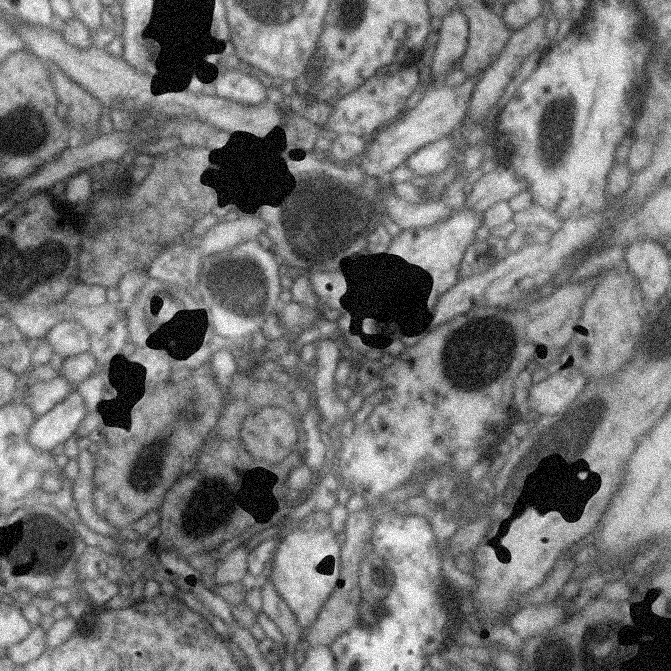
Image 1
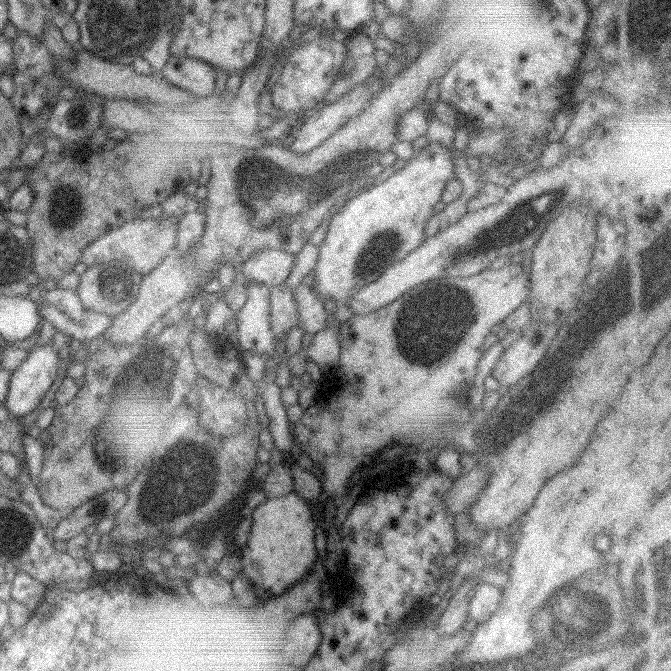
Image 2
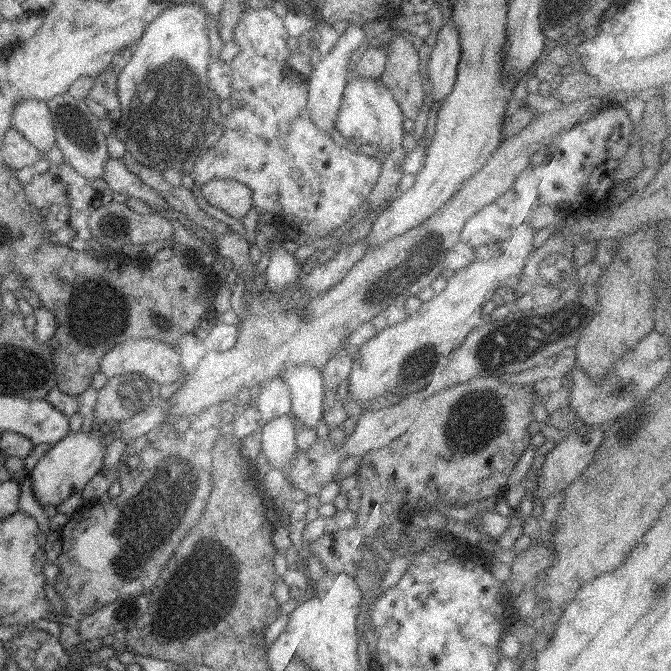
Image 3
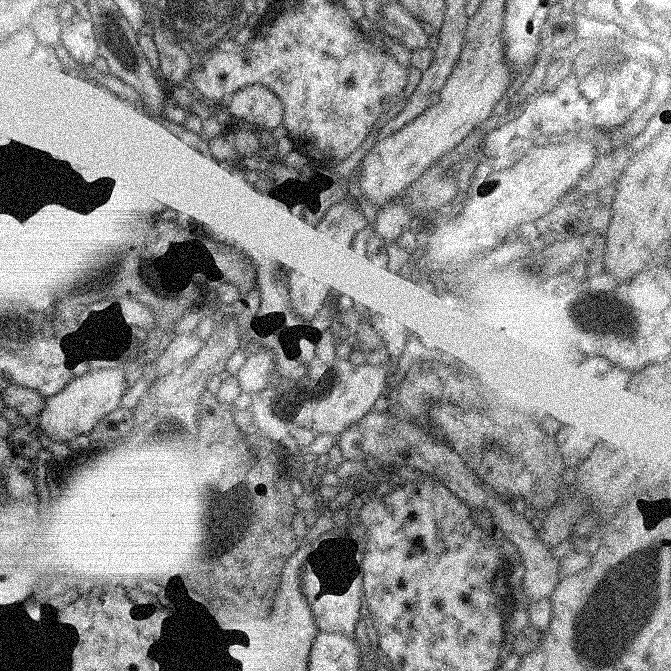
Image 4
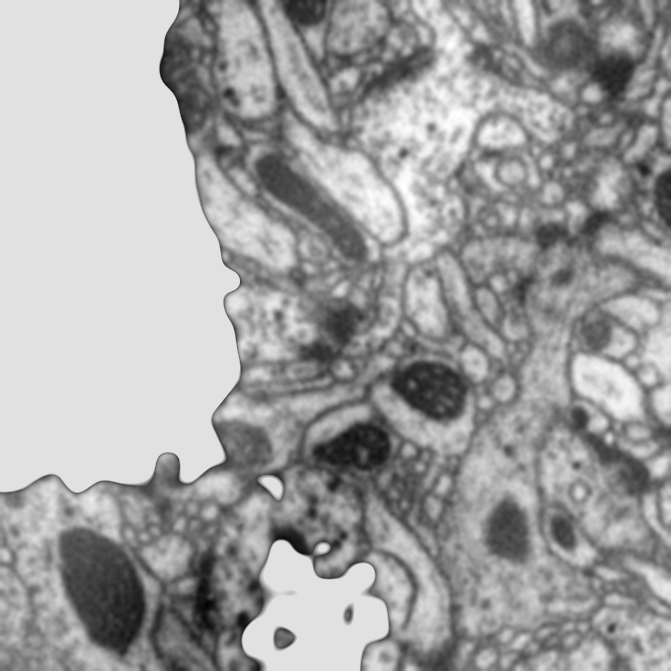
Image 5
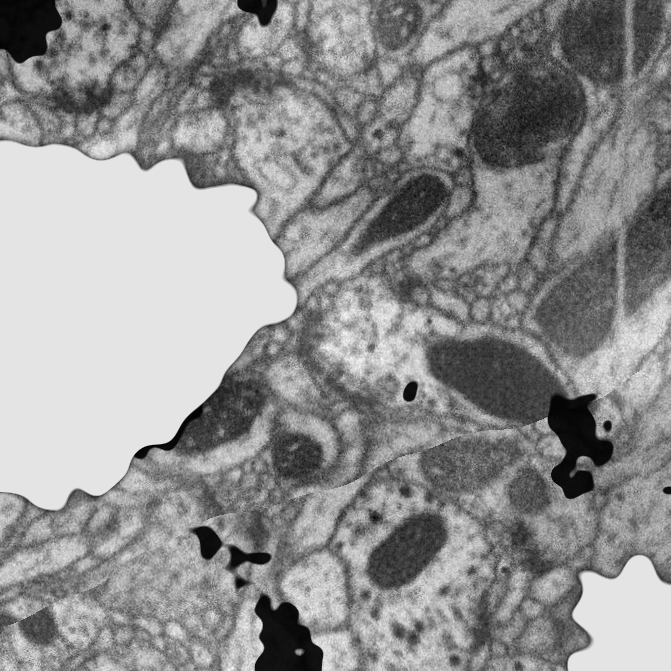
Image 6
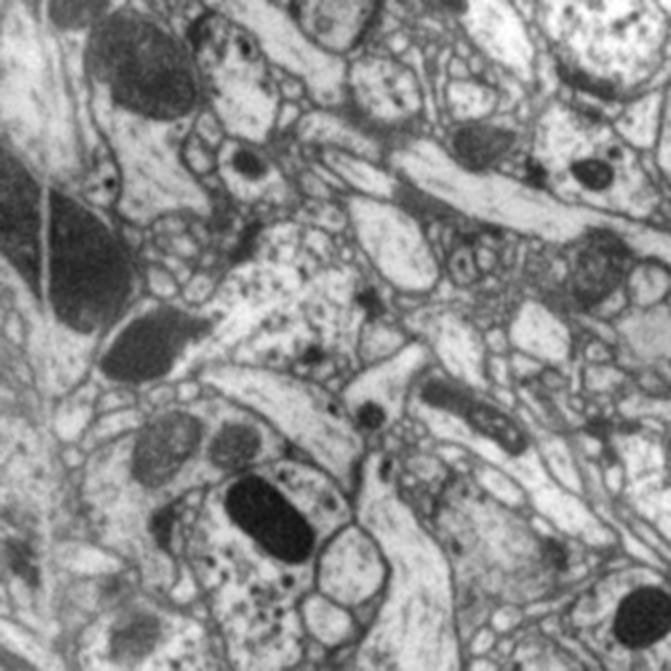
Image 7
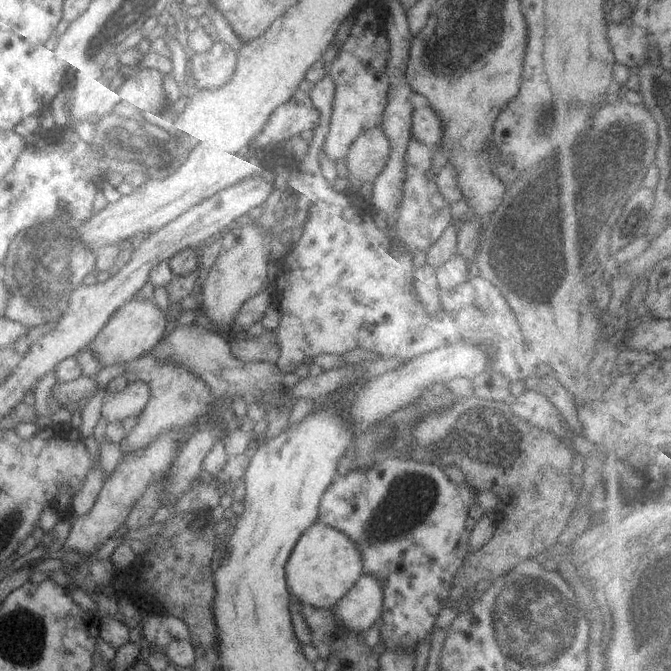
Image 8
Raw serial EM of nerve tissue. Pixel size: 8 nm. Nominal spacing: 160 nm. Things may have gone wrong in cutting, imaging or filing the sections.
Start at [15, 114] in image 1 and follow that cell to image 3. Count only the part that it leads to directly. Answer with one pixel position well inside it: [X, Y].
[98, 302]

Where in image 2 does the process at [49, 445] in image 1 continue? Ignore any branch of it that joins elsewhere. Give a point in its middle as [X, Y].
[29, 383]

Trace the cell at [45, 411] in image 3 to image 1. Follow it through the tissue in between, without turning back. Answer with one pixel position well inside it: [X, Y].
[66, 339]

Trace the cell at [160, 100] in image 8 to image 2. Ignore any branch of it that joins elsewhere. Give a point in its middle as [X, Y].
[198, 78]

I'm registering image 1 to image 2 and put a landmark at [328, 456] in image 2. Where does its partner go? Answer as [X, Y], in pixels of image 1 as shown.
[365, 481]

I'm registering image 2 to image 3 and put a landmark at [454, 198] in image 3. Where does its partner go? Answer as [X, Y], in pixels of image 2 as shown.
[418, 69]

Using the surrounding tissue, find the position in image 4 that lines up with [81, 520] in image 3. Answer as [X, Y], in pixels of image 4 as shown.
[77, 467]

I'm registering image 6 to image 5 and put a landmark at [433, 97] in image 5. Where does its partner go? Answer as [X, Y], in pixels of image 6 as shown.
[264, 111]

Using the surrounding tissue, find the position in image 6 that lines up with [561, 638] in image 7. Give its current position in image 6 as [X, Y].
[119, 650]

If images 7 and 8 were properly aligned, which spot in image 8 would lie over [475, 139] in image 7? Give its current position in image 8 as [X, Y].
[161, 149]

